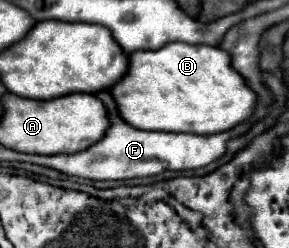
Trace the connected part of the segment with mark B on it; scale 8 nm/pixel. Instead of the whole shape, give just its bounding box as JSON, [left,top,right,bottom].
[112,44,256,132]

